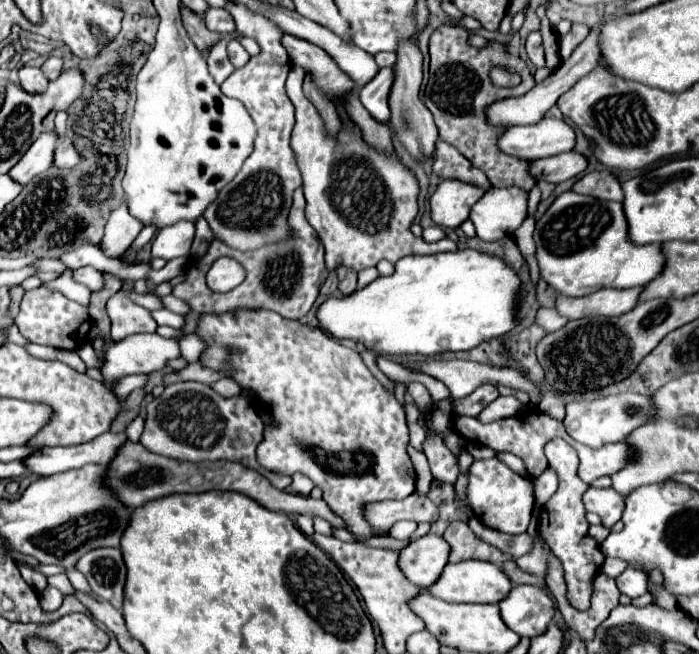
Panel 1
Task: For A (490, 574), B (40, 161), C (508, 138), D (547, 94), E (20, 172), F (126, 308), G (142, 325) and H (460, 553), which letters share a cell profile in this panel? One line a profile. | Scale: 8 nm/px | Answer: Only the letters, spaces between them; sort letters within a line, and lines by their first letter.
A
B E
C
D
F G
H

